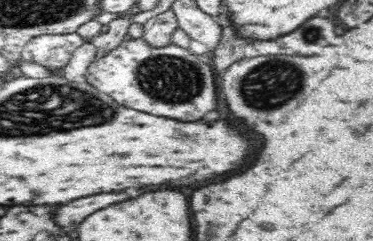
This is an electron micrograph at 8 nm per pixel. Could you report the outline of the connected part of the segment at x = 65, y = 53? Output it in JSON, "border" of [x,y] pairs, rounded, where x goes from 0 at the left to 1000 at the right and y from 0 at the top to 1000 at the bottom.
{"border":[[[204,133],[196,141],[121,141],[86,158],[56,216],[59,253],[97,257],[131,286],[172,282],[190,228],[225,178]]]}

